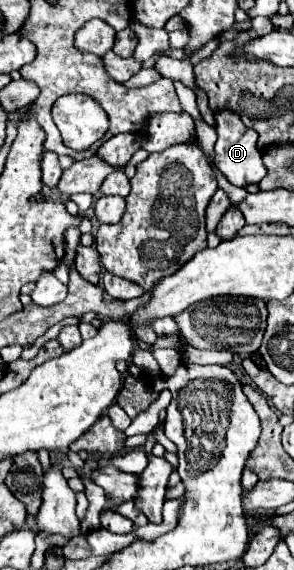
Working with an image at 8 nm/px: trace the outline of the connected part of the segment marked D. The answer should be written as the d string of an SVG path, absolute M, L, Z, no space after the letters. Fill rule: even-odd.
M214 110L214 120L216 120L216 132L218 132L216 164L222 170L222 174L234 186L258 184L266 174L266 166L262 164L262 152L258 150L258 132L246 128L238 118L238 114L230 110Z

